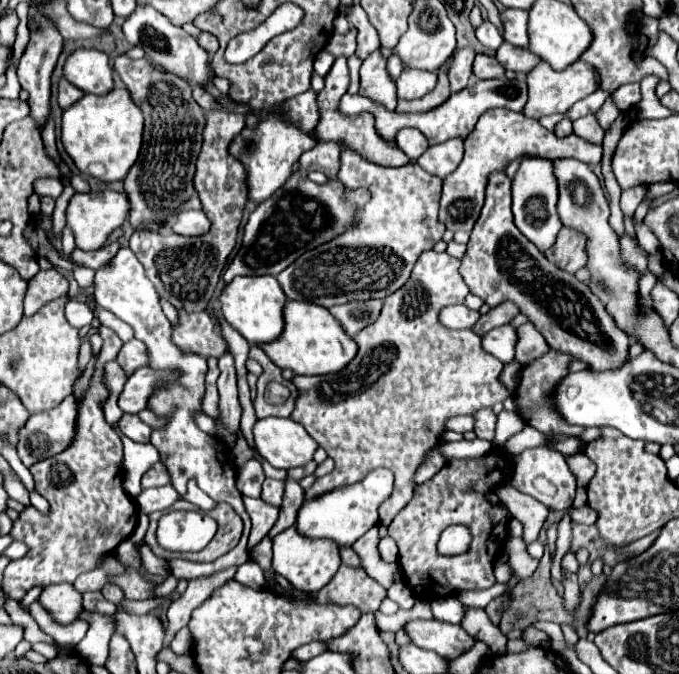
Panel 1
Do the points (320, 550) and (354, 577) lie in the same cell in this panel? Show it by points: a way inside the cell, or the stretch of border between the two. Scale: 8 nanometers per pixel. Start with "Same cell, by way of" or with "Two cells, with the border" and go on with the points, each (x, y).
Two cells, with the border (295, 589), (303, 590), (304, 592), (318, 591), (330, 582), (341, 563)

